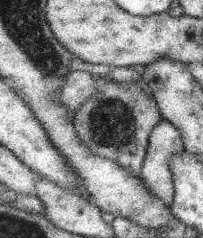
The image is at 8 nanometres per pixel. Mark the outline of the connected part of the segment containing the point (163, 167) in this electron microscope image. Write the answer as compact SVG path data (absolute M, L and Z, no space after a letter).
M162 119L149 138L149 149L145 158L141 177L146 186L168 206L175 199L174 173L171 158L185 150L182 131L169 120Z

